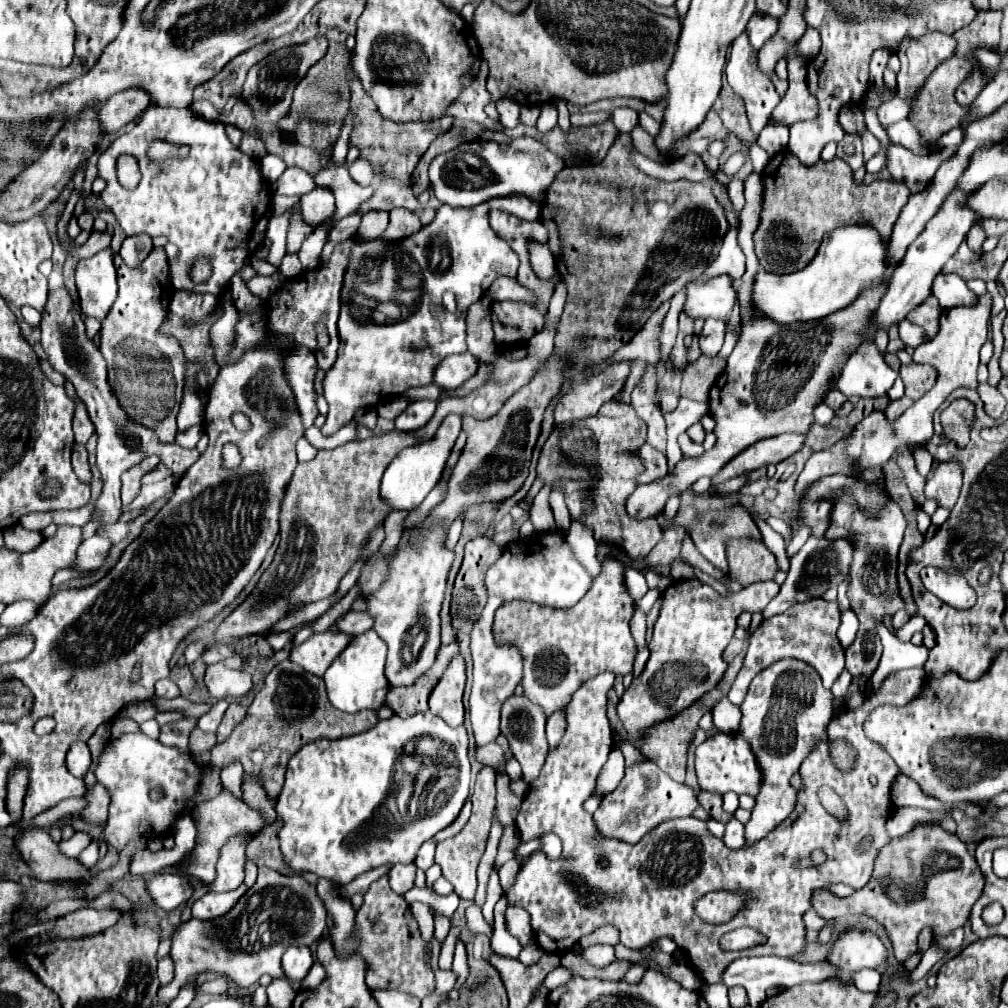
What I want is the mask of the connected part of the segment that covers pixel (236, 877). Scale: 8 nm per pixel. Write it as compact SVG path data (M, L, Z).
M240 832L228 838L228 842L220 848L216 862L216 880L206 884L210 892L228 892L244 882L244 868L248 862L246 848L254 838L254 832Z

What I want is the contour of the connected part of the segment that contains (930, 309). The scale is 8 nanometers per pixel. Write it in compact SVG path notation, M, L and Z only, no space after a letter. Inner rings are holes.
M930 296L928 300L924 300L924 304L920 304L920 308L916 312L908 314L908 320L912 324L918 324L926 330L928 338L934 338L938 332L938 318L940 318L940 304L936 304L936 298Z

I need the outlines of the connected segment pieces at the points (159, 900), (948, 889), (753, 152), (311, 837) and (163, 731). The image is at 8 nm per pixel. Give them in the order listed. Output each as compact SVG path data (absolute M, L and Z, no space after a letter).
M164 872L164 874L152 876L146 882L146 890L150 894L150 900L166 912L178 908L192 896L192 886L188 884L186 878L178 876L176 872L174 874Z
M916 824L906 836L892 840L880 848L872 878L866 886L854 890L852 896L839 898L833 893L818 889L811 898L812 908L824 918L846 918L856 926L866 926L866 914L886 926L894 956L904 962L916 952L916 938L922 928L934 928L936 934L964 926L974 902L984 886L984 876L968 854L966 844L940 826Z
M757 143L750 146L749 156L752 162L753 172L762 174L771 157Z
M416 714L410 718L392 716L380 720L378 726L348 738L316 740L302 746L288 762L286 782L276 800L276 814L284 820L278 832L284 860L292 870L310 870L316 876L348 884L358 874L384 864L414 862L422 842L450 826L460 814L468 798L470 764L468 756L460 754L458 782L452 796L424 818L394 820L388 810L378 810L388 796L388 784L394 776L394 764L402 752L402 744L414 738L432 736L452 744L452 748L468 750L468 734L464 726L450 728L440 716Z
M182 718L170 724L160 726L160 742L166 746L178 746L188 750L188 734L190 730L196 728L196 718Z

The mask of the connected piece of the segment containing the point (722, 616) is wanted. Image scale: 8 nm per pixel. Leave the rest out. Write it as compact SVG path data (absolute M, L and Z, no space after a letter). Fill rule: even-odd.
M696 578L678 580L666 588L666 592L660 598L662 600L660 616L654 624L652 640L648 644L650 658L644 666L644 672L632 680L630 688L624 692L618 704L618 716L630 740L640 742L646 730L654 728L658 720L664 720L658 718L658 710L666 710L668 716L678 714L688 706L692 706L696 700L700 700L722 680L728 668L728 664L722 658L722 652L734 634L738 614L742 610L748 612L764 610L766 604L780 590L780 586L772 580L750 586L746 588L744 596L742 590L732 596L720 596L714 588L698 582ZM666 664L672 664L678 670L662 670L662 666Z

